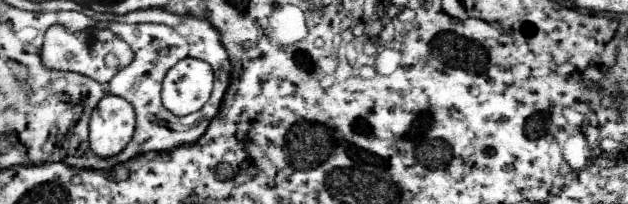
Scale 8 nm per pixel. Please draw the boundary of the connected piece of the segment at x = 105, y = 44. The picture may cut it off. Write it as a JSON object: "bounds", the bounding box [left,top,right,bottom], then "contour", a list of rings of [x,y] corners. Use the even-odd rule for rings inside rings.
{"bounds":[42,25,134,83],"contour":[[[52,25],[44,35],[44,47],[42,47],[42,63],[48,69],[68,69],[74,73],[82,73],[86,77],[92,77],[100,83],[110,81],[120,69],[130,65],[134,59],[132,49],[112,31],[88,27],[84,31],[78,31],[78,35],[70,33],[64,25]]]}

